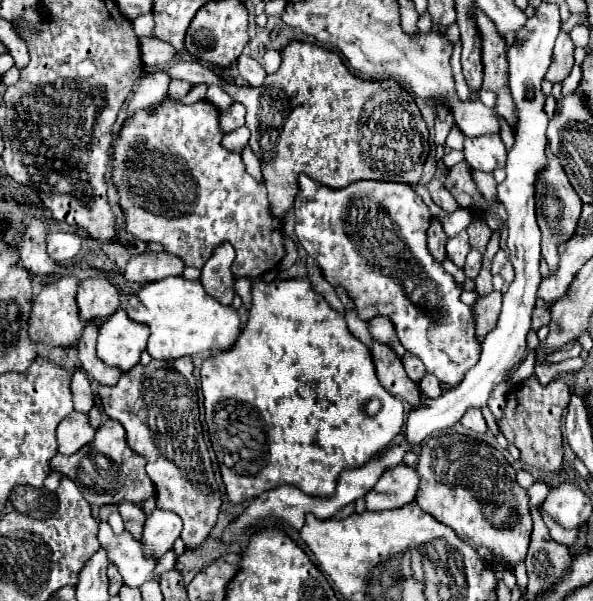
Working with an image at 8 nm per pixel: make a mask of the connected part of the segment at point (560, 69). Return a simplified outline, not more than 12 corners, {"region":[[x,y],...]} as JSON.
{"region":[[560,33],[546,79],[564,81],[574,67],[574,43]]}

